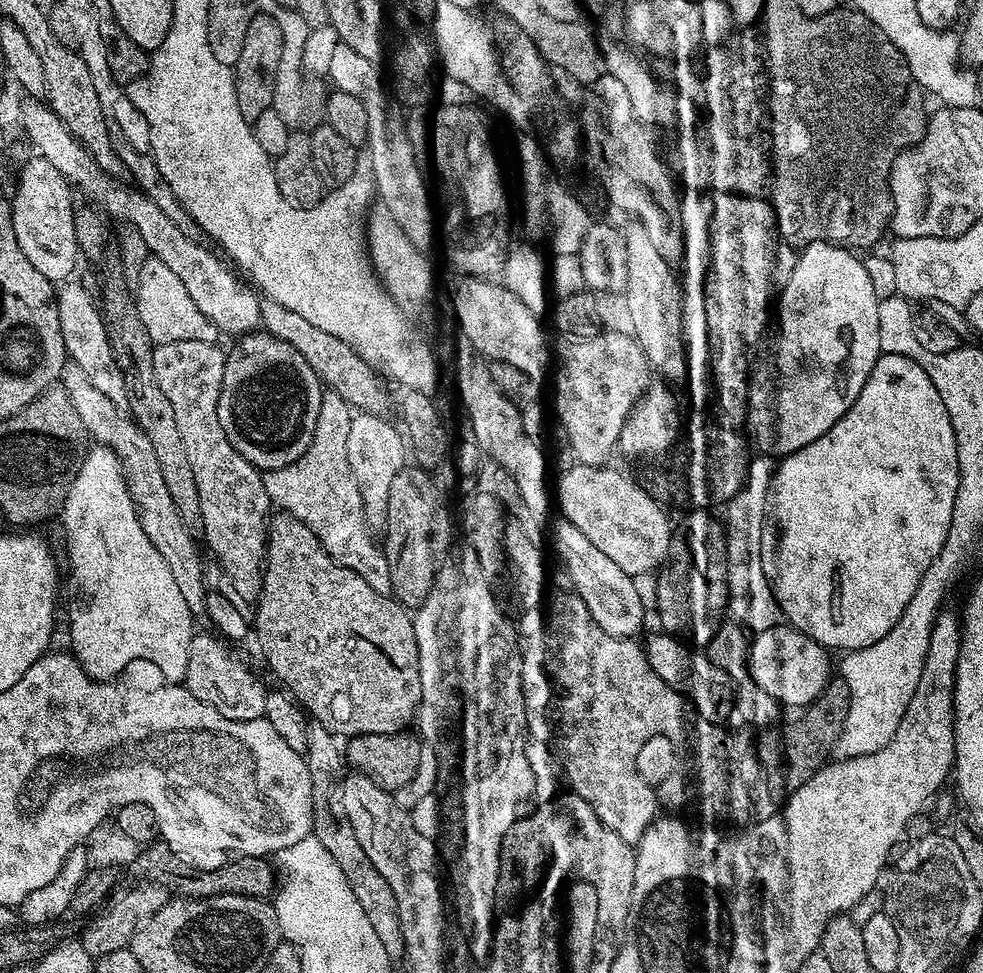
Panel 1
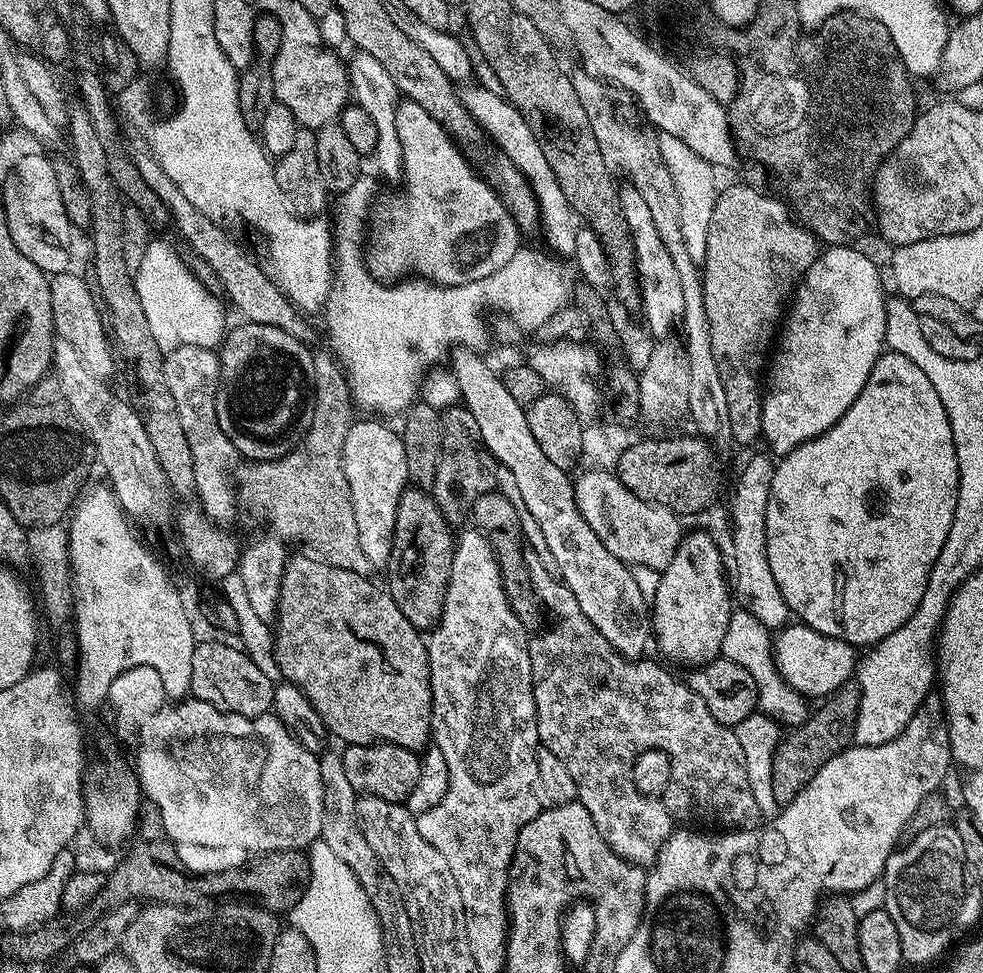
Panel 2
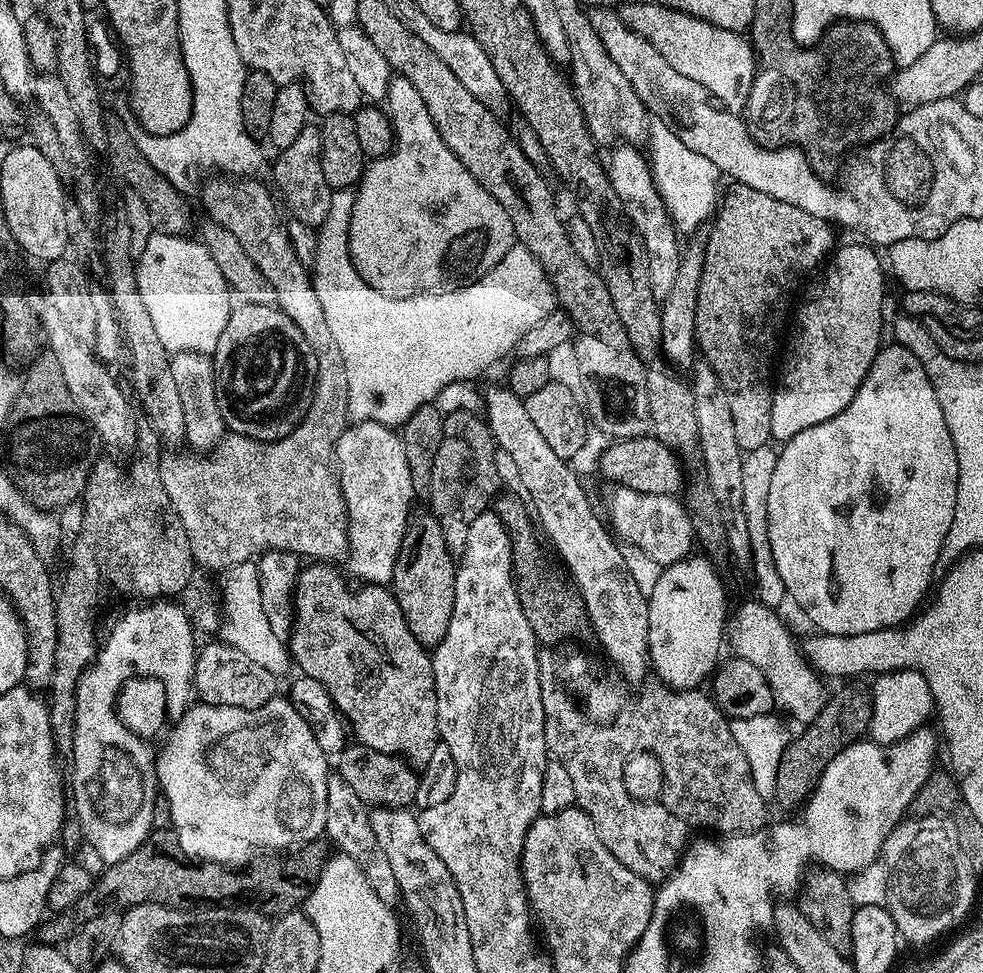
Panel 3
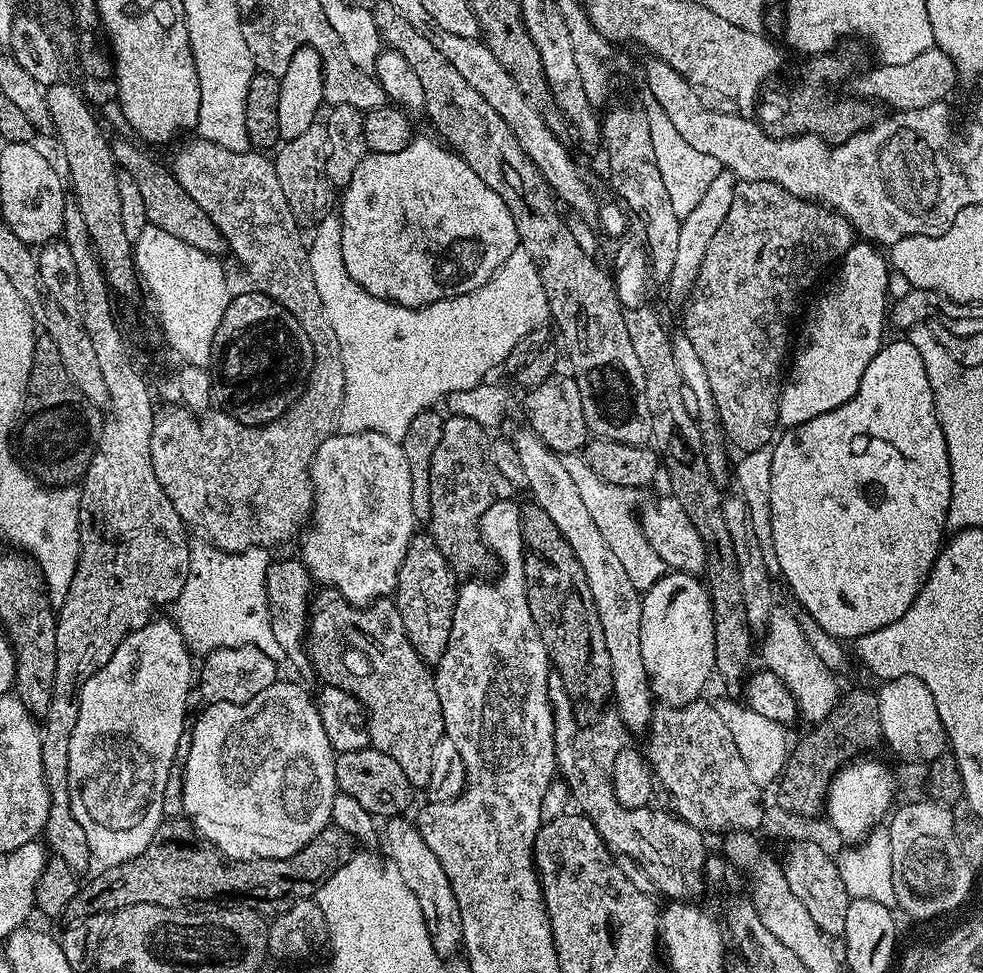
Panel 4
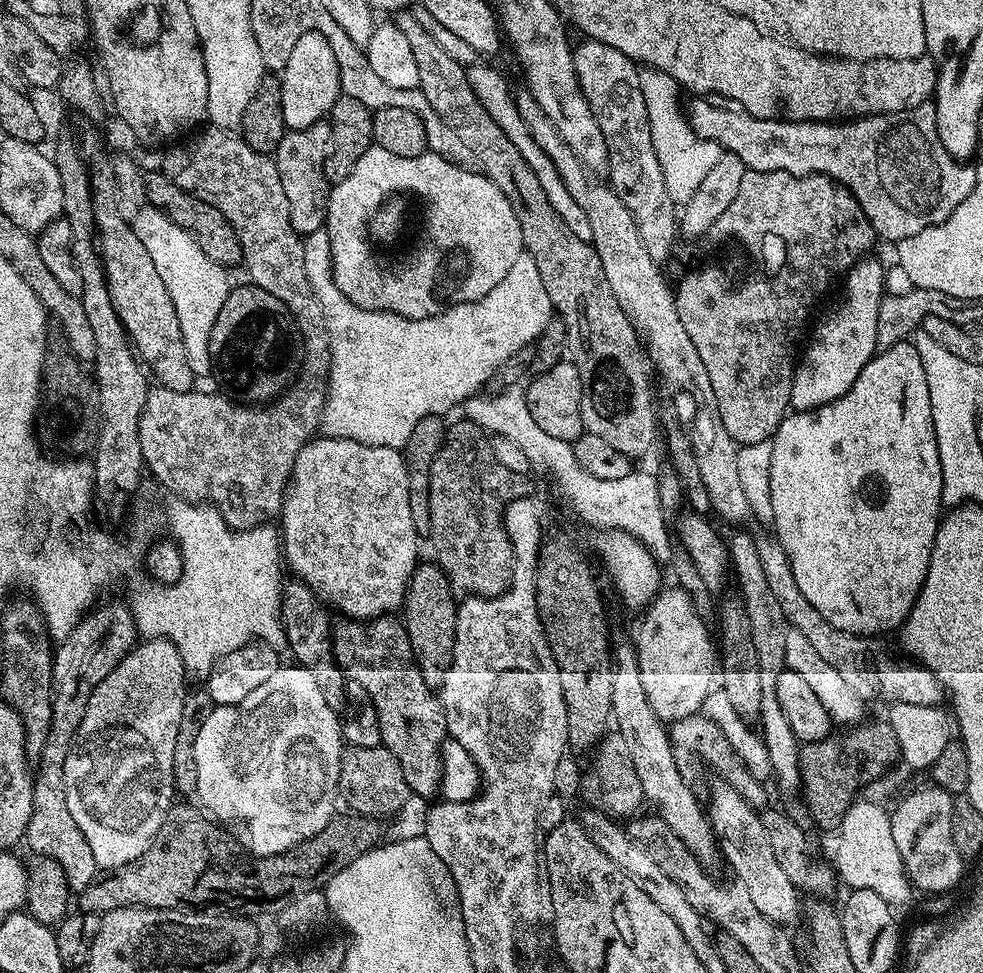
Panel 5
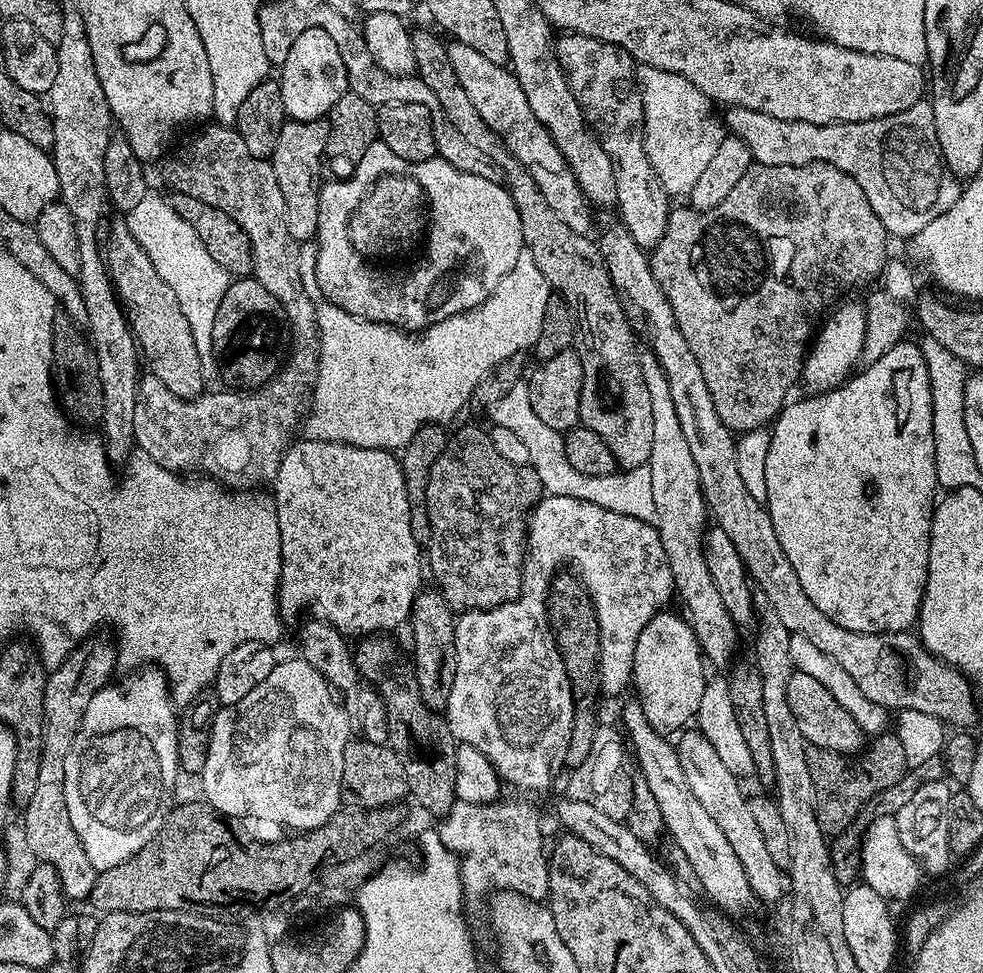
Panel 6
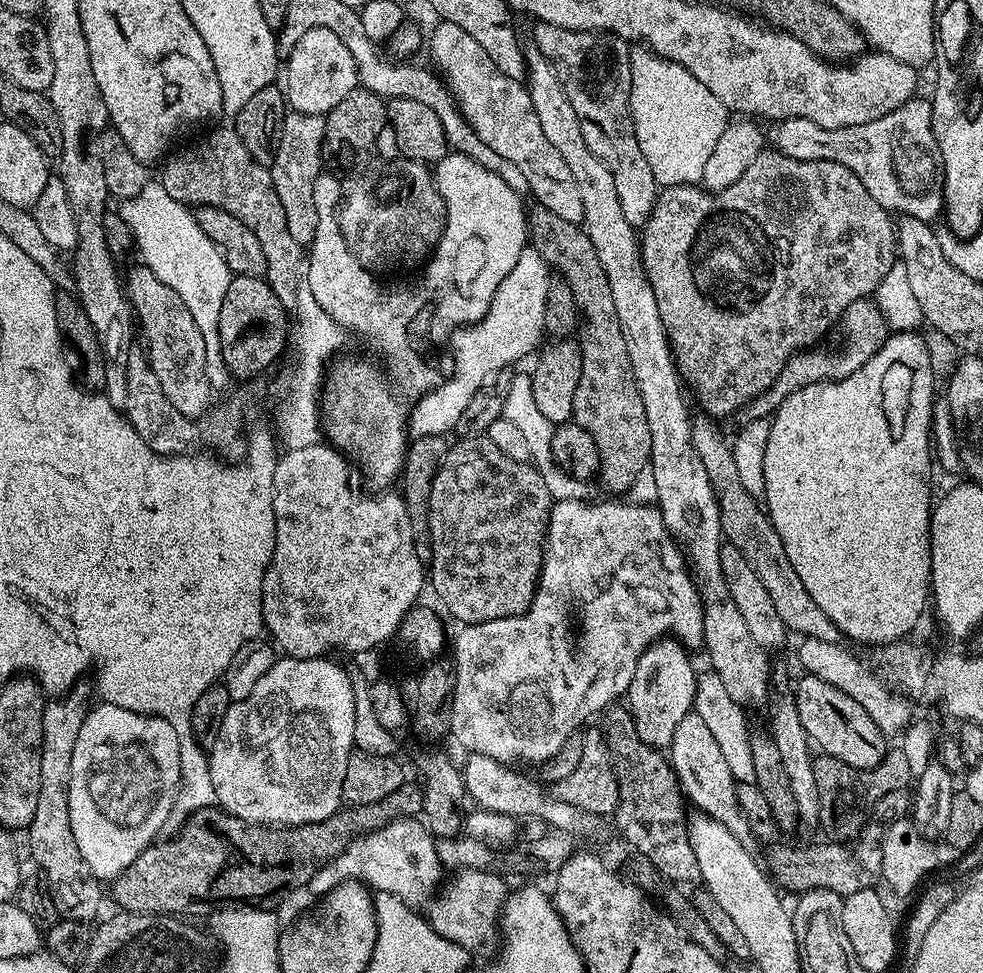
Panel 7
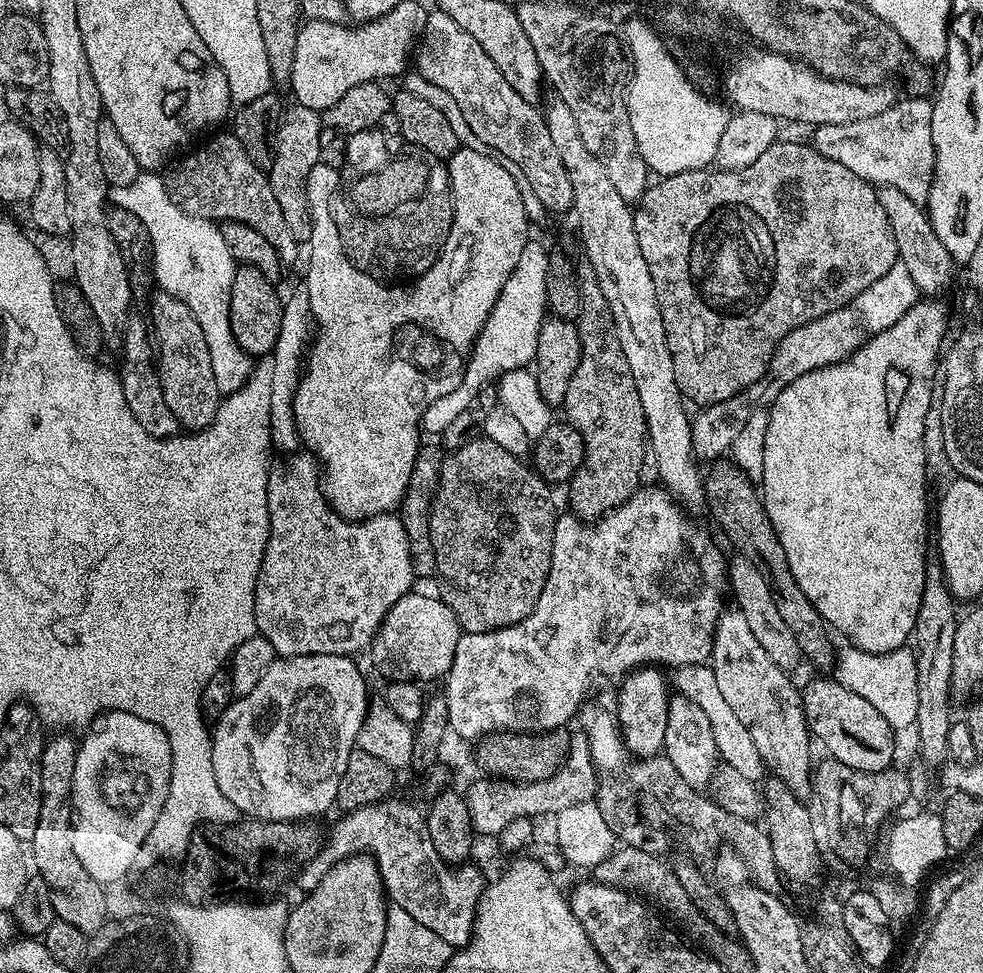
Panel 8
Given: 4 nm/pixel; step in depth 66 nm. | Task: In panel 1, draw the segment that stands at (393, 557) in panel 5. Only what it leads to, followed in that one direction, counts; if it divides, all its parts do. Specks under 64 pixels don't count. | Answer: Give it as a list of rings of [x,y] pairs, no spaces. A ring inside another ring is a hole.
[[[361,411],[353,415],[350,422],[350,438],[346,438],[346,454],[350,470],[358,482],[358,490],[364,503],[364,520],[369,529],[380,530],[388,522],[388,503],[390,502],[390,485],[406,464],[406,440],[401,429],[396,428],[379,414]]]

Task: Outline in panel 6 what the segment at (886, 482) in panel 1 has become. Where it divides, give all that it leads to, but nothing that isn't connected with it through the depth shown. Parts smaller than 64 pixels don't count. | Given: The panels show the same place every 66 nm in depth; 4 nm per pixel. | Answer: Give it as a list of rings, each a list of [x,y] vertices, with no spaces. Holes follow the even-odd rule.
[[[901,342],[886,350],[878,362],[861,367],[838,388],[805,395],[805,400],[793,399],[785,403],[771,425],[770,454],[766,454],[766,507],[770,522],[774,526],[774,534],[778,534],[778,542],[782,542],[782,550],[786,550],[786,558],[790,558],[790,566],[794,566],[794,574],[798,574],[798,582],[802,582],[802,590],[806,590],[806,598],[810,598],[810,602],[814,602],[826,618],[838,622],[838,626],[866,634],[906,632],[917,623],[930,562],[932,514],[938,503],[930,378],[919,343],[908,343]]]

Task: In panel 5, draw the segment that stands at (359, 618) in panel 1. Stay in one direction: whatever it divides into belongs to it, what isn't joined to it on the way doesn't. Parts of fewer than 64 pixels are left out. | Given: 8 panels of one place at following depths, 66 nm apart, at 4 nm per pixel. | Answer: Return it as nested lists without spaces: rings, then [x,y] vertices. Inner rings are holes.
[[[385,614],[375,620],[340,618],[331,625],[332,655],[349,681],[360,684],[373,700],[380,743],[398,758],[413,797],[436,796],[443,778],[441,744],[448,736],[439,695],[422,678],[412,659],[410,638],[399,619]]]

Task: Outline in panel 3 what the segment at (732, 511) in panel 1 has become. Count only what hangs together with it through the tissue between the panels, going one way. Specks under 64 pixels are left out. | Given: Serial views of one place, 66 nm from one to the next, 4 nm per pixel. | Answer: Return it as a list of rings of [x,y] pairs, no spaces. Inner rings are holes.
[[[758,446],[758,450],[743,453],[743,511],[747,517],[747,530],[750,534],[750,554],[752,560],[752,580],[756,583],[755,599],[767,608],[776,610],[780,603],[786,600],[784,583],[778,575],[778,566],[774,566],[774,553],[770,550],[770,526],[766,514],[766,501],[770,499],[770,477],[774,475],[777,449],[772,446]]]

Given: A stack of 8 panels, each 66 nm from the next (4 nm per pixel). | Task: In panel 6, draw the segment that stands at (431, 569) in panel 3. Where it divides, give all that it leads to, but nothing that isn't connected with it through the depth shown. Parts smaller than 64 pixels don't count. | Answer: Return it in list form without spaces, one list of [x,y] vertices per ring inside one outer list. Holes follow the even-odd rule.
[[[425,587],[414,598],[410,617],[412,624],[412,656],[416,659],[414,682],[422,694],[422,702],[433,710],[447,709],[450,686],[454,686],[456,669],[456,621],[454,610],[435,587]]]

